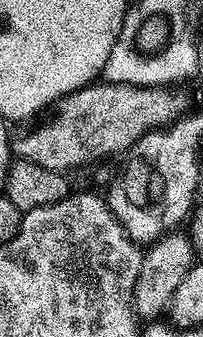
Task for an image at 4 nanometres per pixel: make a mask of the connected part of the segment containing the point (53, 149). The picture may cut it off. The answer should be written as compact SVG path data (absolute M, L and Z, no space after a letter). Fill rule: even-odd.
M94 83L68 93L52 106L49 121L26 137L16 138L18 158L39 163L56 173L93 165L116 153L128 154L139 138L154 129L165 129L186 112L185 93L181 87L154 87L151 85L114 85Z

